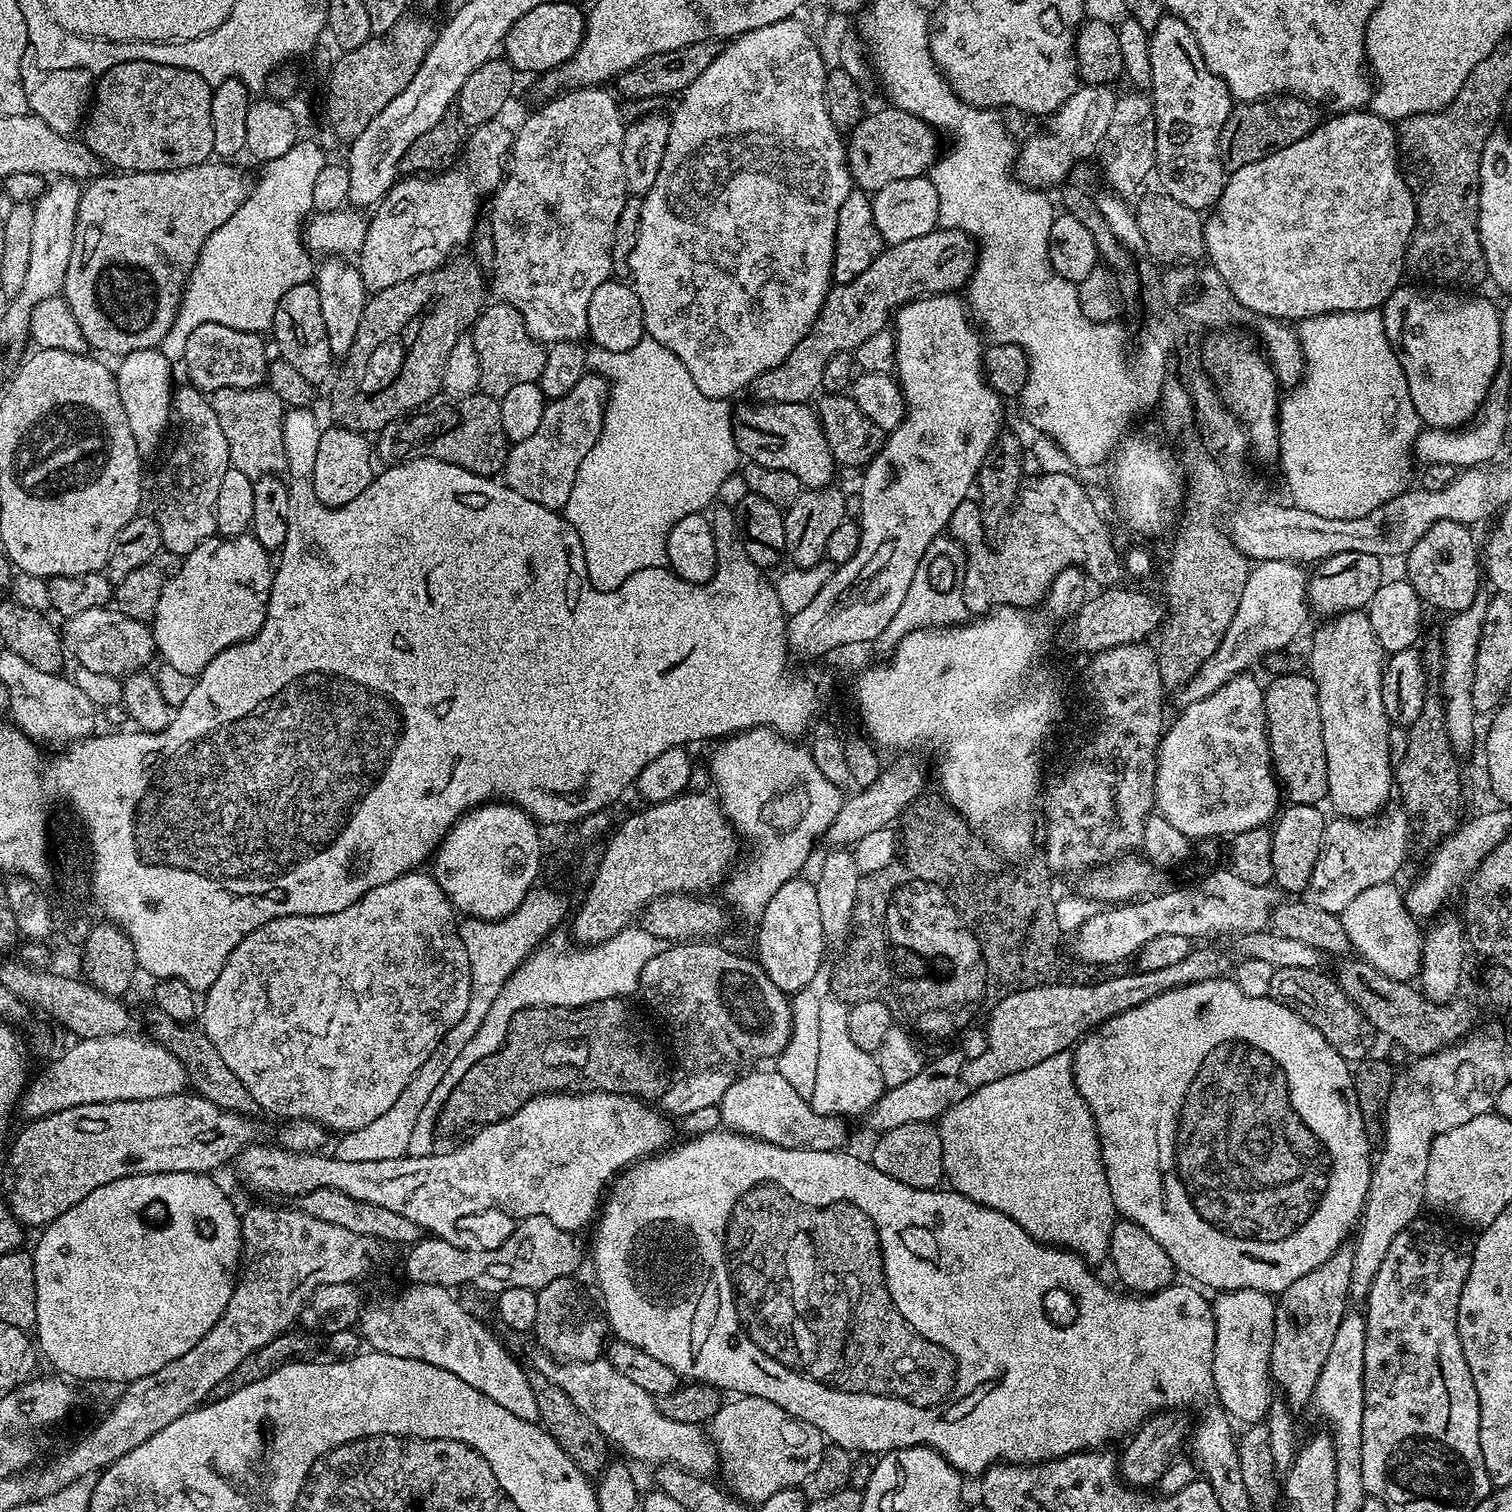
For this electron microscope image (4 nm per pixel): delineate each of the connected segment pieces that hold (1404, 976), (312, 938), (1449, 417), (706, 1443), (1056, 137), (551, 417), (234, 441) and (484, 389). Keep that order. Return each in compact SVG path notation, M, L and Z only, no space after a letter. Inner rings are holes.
M1388 881L1378 883L1377 886L1370 886L1367 890L1362 890L1361 894L1349 903L1340 914L1340 921L1343 930L1346 931L1349 945L1356 951L1357 955L1374 966L1380 973L1386 974L1388 978L1395 981L1413 981L1420 972L1423 960L1423 939L1422 930L1419 929L1417 919L1410 915L1408 907L1404 902L1404 895L1401 889L1396 888L1396 884Z
M424 870L402 874L394 882L370 890L358 898L354 906L346 906L346 910L334 914L278 916L246 934L226 958L218 978L214 978L214 986L202 996L202 1031L214 1042L218 1054L222 1054L222 1062L226 1062L226 1066L238 1074L242 1086L250 1090L257 1109L264 1111L265 1108L276 1116L284 1116L280 1118L317 1120L325 1129L337 1128L340 1134L366 1126L366 1122L374 1122L374 1118L386 1114L386 1110L398 1102L398 1094L406 1090L406 1082L410 1082L422 1062L434 1054L450 1026L458 1026L462 1014L466 1014L470 1003L470 958L466 958L466 946L462 946L457 920L450 897L437 884L436 877Z
M1407 286L1396 288L1382 306L1383 322L1406 374L1406 386L1410 386L1410 398L1421 421L1429 428L1455 430L1475 420L1488 396L1488 387L1500 370L1503 356L1499 309L1482 296L1456 294L1457 291L1446 288L1426 290L1428 292Z
M540 1354L534 1368L554 1385L560 1386L575 1406L594 1422L605 1439L613 1445L616 1443L626 1455L651 1466L677 1464L695 1476L712 1478L715 1472L717 1475L716 1448L707 1431L699 1424L666 1418L666 1414L658 1410L654 1397L642 1390L642 1386L630 1382L630 1378L618 1374L606 1358L590 1362L557 1362L547 1354Z
M1089 84L1077 87L1067 102L1054 112L1049 119L1050 132L1042 132L1030 137L1019 147L1016 174L1031 187L1051 188L1061 185L1074 166L1090 157L1104 143L1106 130L1114 116L1118 94L1106 84Z
M592 370L577 382L574 390L545 403L538 430L534 430L530 438L522 438L522 442L509 447L502 480L514 494L522 494L522 498L530 498L530 502L538 502L538 506L563 510L570 490L574 490L574 478L578 466L582 466L582 458L586 458L602 434L609 387L608 381Z
M223 388L211 393L210 399L218 417L218 426L222 426L222 434L226 438L231 467L242 470L242 474L252 481L285 471L286 446L282 442L282 422L286 405L272 388Z
M497 302L489 303L477 317L470 329L470 335L474 342L474 350L478 350L478 370L480 371L479 391L485 396L501 397L507 394L514 386L521 382L537 382L542 374L542 366L546 366L547 351L545 345L541 344L530 334L526 328L526 322L514 306Z

